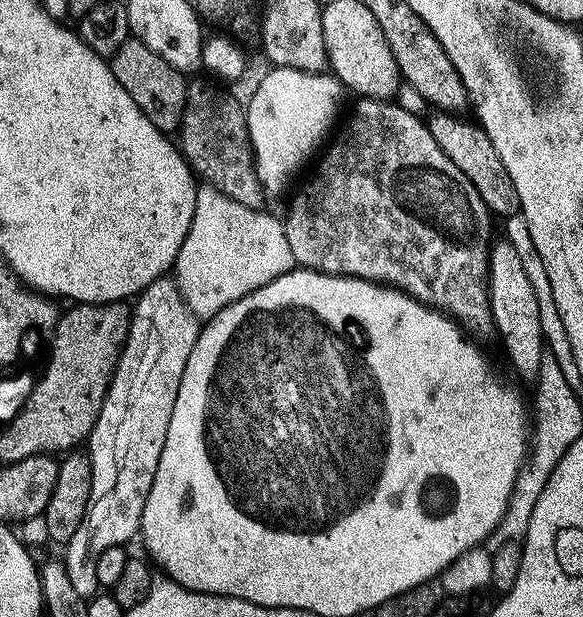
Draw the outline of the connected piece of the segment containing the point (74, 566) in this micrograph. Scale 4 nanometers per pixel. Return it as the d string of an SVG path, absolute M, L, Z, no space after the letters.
M170 276L149 283L134 298L129 335L119 353L97 423L93 423L93 431L85 442L92 467L88 509L61 554L73 588L85 599L100 592L97 559L101 559L101 551L109 551L114 545L126 546L127 540L139 533L145 499L157 475L165 435L169 435L169 419L173 419L181 375L185 375L185 363L189 363L189 351L197 343L200 328L200 322L189 311Z

